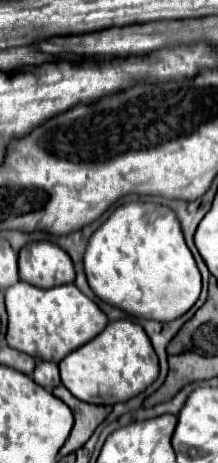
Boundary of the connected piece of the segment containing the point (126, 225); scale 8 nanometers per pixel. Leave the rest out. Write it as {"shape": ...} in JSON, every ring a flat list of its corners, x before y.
{"shape":[[127,202,93,232,87,242,85,274,97,298,133,316,169,322,183,316,201,294,201,274,183,240,179,220,167,206]]}

